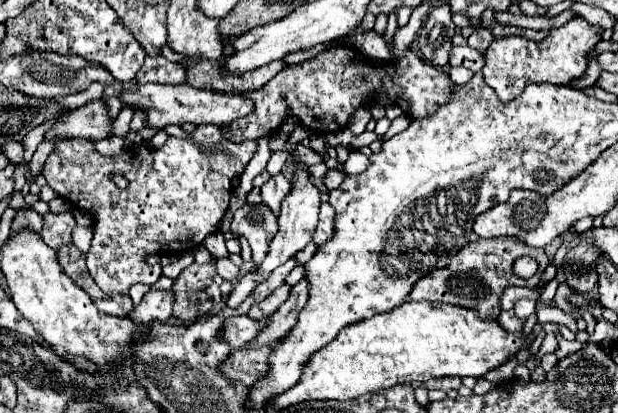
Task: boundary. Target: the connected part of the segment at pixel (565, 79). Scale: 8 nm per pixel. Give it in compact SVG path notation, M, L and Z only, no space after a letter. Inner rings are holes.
M582 17L570 19L558 29L550 29L548 35L536 43L524 37L494 39L484 53L484 79L498 93L500 101L512 101L530 83L556 83L566 85L586 71L586 53L602 39L602 29L588 25Z

